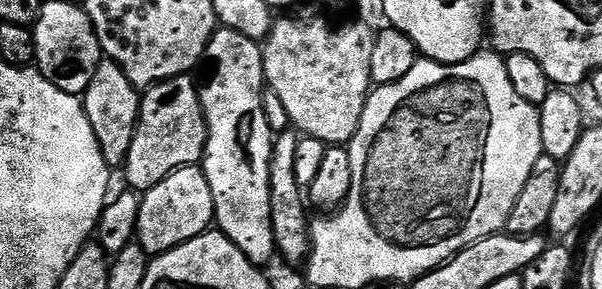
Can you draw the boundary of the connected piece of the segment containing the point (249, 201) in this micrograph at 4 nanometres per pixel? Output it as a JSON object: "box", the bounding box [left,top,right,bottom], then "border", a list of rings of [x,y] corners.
{"box":[200,26,277,266],"border":[[[221,26],[214,31],[209,45],[205,48],[204,59],[209,60],[209,69],[205,76],[209,81],[205,88],[200,89],[201,109],[205,111],[205,125],[207,126],[207,146],[203,167],[207,186],[211,186],[213,199],[213,214],[219,231],[247,258],[252,264],[265,266],[277,252],[277,243],[273,237],[271,226],[271,186],[269,185],[269,167],[273,153],[275,134],[267,126],[267,114],[263,114],[263,98],[267,91],[265,83],[265,57],[260,43],[243,34],[239,30]]]}

